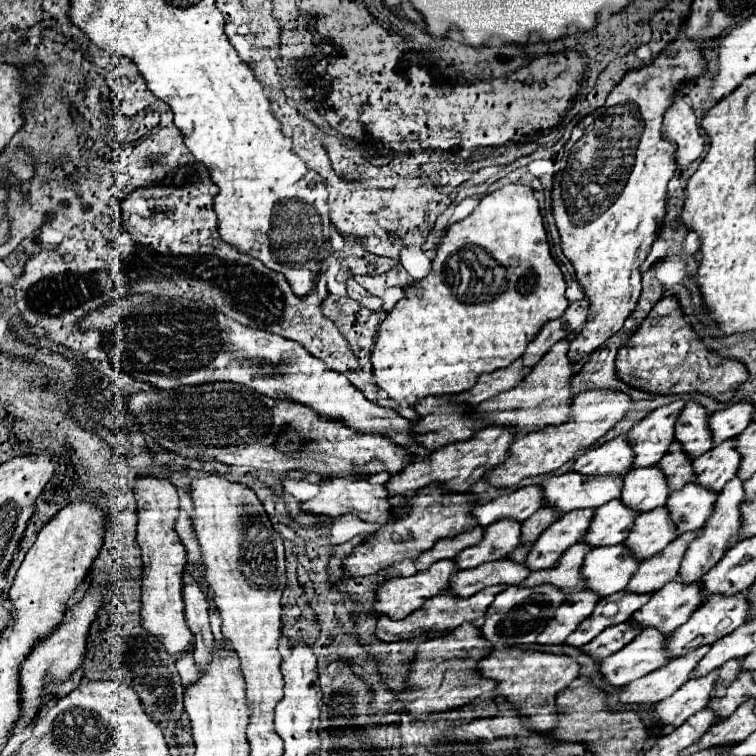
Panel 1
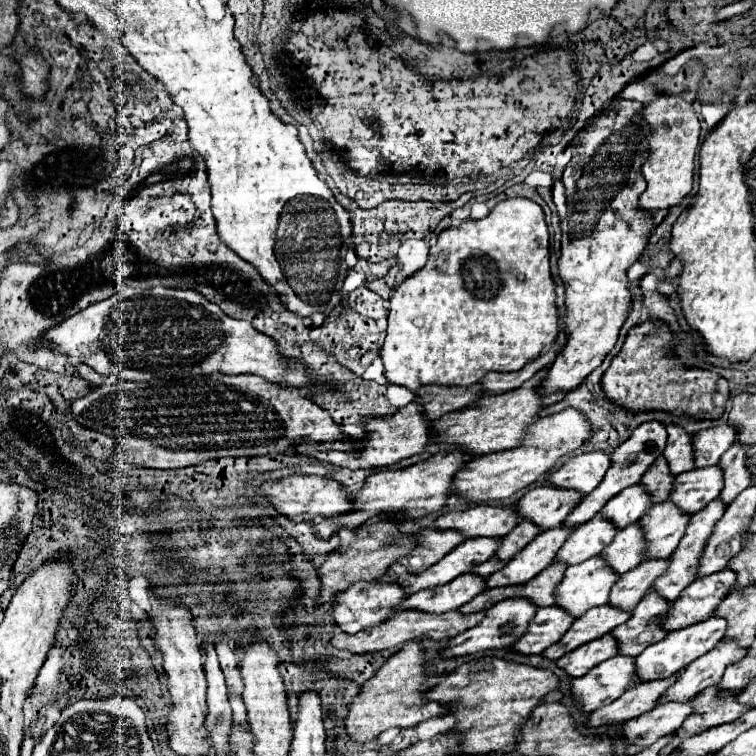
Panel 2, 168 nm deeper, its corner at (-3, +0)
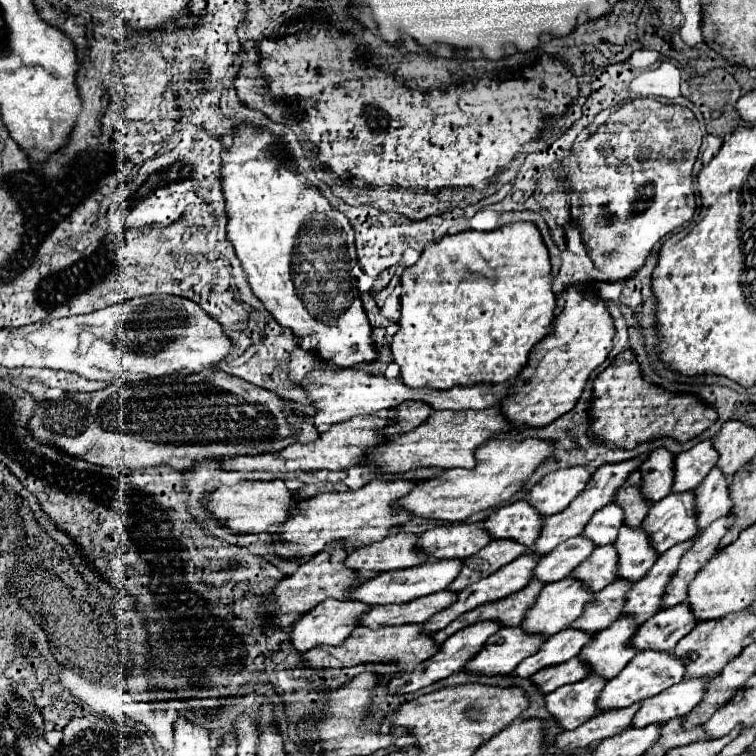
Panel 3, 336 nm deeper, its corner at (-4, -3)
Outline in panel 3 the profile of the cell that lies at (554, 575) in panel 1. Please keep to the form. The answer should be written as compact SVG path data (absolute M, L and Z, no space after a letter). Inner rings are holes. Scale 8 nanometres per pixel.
M532 579L522 591L508 595L504 599L498 599L494 603L484 603L468 613L462 613L458 619L454 619L446 629L434 633L434 639L444 643L450 635L454 635L456 631L464 629L466 625L478 623L478 621L488 621L488 619L496 619L502 621L504 627L512 627L512 625L520 625L522 619L526 617L528 609L534 605L534 601L538 599L538 593L542 591L544 583Z

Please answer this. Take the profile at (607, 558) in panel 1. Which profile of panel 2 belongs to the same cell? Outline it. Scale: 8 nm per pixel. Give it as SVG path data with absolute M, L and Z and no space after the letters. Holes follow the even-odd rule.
M599 556L569 566L561 584L555 590L555 606L569 612L573 618L579 618L589 608L607 602L609 590L615 584L615 580L617 574Z

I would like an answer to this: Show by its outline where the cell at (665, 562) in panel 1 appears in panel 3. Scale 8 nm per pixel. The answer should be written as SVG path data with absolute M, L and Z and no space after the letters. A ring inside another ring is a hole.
M618 579L606 589L598 591L598 601L594 601L594 605L590 605L590 609L586 609L586 613L582 613L578 621L574 621L574 629L598 633L610 627L618 617L622 617L626 593L632 589L632 585L634 581Z

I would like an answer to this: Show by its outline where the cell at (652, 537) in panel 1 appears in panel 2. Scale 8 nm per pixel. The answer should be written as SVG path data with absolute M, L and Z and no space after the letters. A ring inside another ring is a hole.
M631 524L619 530L613 542L599 556L605 558L605 562L613 564L613 570L617 570L617 574L625 574L643 562L643 554L645 554L643 530L639 528L639 524Z

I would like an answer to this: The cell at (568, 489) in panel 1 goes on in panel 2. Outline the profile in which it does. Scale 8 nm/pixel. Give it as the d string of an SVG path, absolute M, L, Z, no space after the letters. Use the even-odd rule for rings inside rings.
M537 486L519 498L515 510L521 520L535 522L541 532L561 526L563 518L575 508L581 494L553 486Z

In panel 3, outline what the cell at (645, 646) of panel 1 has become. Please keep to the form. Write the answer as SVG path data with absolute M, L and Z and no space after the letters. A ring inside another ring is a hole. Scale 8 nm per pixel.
M590 675L548 693L546 707L564 729L574 729L598 713L598 695L604 687L606 677Z

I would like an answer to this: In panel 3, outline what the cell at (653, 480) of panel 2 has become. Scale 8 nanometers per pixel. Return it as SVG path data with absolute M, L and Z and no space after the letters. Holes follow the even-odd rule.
M634 471L630 475L630 479L626 481L626 485L620 489L620 493L616 493L616 501L620 505L624 505L626 509L626 525L642 525L642 521L646 519L652 501L644 497L642 493L642 471Z

